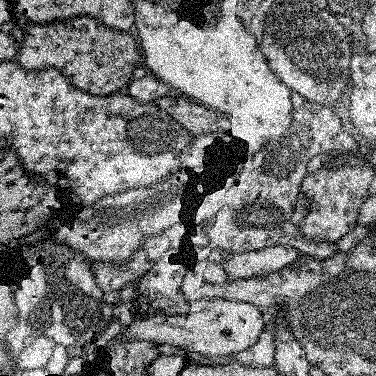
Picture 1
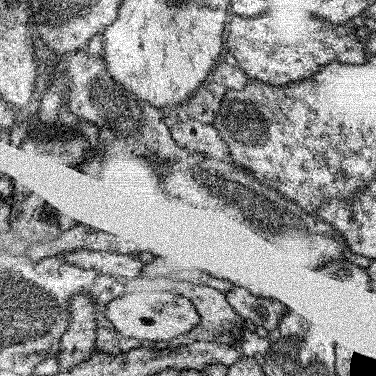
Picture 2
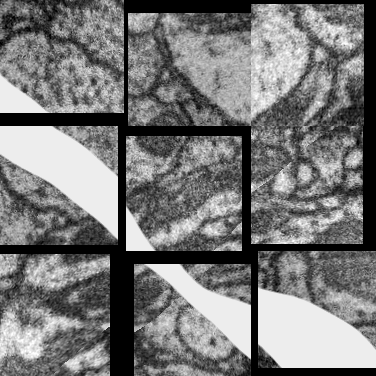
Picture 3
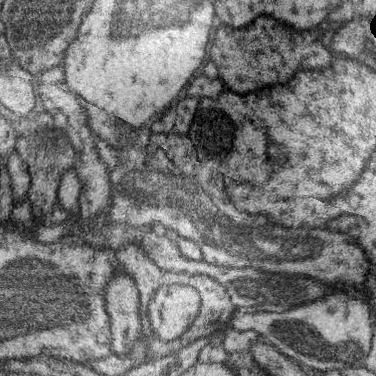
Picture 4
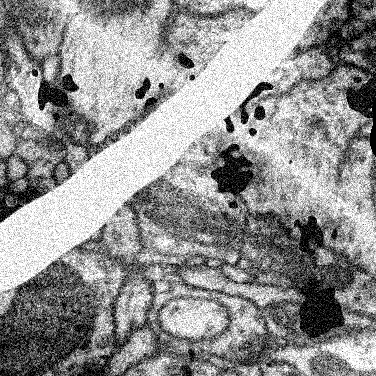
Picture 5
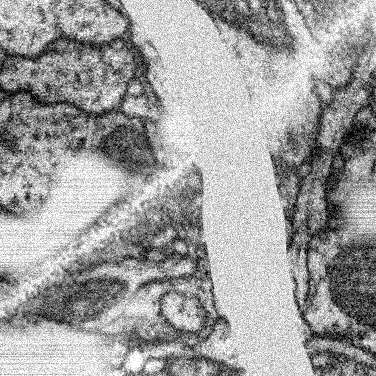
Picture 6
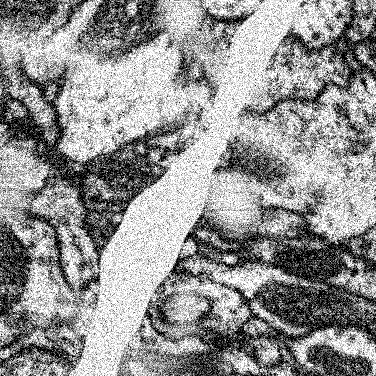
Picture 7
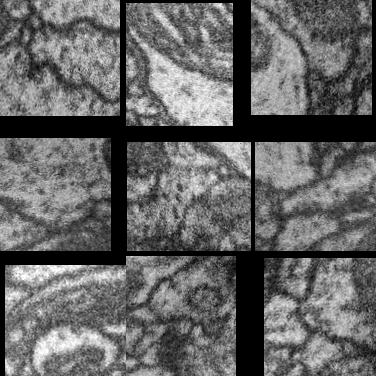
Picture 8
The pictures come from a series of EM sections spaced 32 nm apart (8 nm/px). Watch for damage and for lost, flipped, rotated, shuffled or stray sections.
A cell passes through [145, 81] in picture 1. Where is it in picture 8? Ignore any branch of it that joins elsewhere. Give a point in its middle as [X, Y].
[142, 106]

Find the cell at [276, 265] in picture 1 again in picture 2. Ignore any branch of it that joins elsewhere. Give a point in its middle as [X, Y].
[122, 266]

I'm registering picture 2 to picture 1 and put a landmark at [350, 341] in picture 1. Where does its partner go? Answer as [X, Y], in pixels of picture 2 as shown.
[10, 336]

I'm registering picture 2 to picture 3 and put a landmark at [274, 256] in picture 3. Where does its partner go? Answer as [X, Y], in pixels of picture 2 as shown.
[97, 292]

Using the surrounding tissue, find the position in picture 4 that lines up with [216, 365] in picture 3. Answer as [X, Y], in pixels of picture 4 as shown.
[170, 349]

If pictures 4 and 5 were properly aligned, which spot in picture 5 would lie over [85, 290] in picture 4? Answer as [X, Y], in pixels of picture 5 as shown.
[100, 301]

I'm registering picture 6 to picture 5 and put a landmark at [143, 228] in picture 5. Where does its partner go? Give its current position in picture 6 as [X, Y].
[296, 195]

